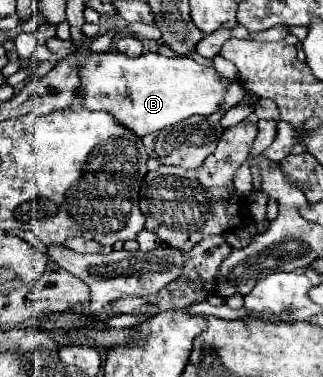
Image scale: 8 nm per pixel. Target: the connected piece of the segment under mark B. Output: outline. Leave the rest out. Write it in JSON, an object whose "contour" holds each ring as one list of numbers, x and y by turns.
{"contour":[[115,48,91,54,85,64,79,66,79,78,81,84,77,88,77,96,83,98,83,108,111,114,135,136,163,130,193,114,213,114,227,94,227,88,221,84,213,66,197,64,189,56,169,58,155,52,147,52,137,58,127,58]]}

